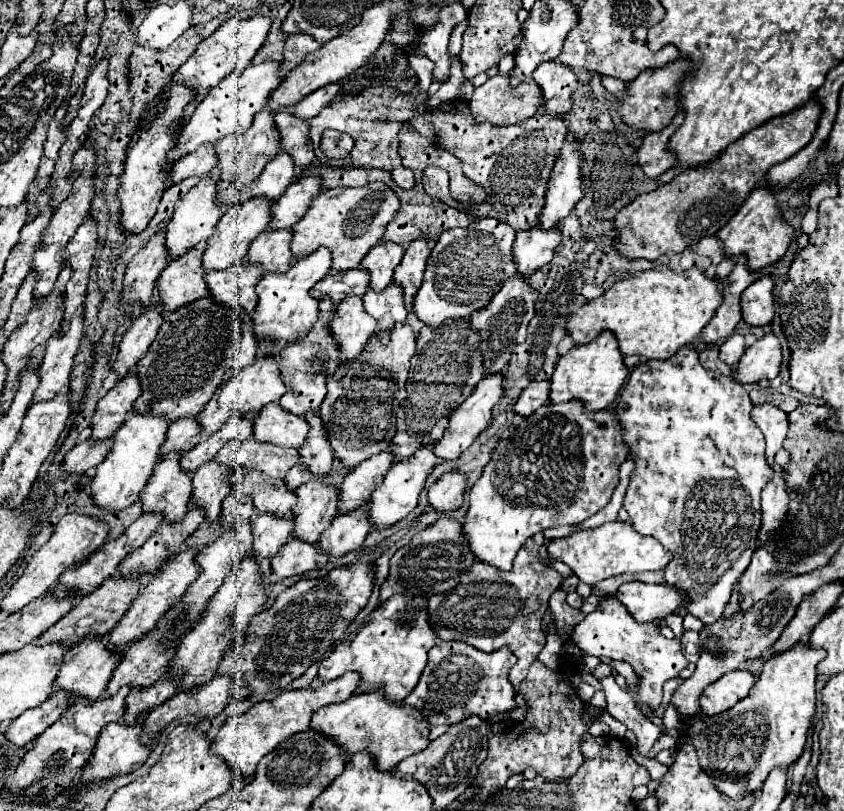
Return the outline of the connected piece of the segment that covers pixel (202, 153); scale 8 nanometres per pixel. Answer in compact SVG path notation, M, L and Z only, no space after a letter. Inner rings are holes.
M206 144L206 146L200 146L194 154L188 154L186 158L182 158L182 162L176 162L172 166L172 172L170 172L170 180L174 184L190 178L190 176L206 176L214 170L216 162L214 162L214 144Z

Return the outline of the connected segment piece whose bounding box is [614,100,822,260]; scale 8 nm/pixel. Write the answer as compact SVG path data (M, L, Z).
M810 100L796 112L772 118L770 122L750 130L740 140L732 142L712 164L686 168L662 188L638 196L614 218L614 230L618 232L614 248L618 254L630 260L658 260L666 252L678 254L700 238L714 236L722 226L726 226L774 164L788 160L812 140L820 112L818 102Z

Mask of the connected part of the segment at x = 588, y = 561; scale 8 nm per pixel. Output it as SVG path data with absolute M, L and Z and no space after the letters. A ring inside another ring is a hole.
M618 520L606 522L594 530L576 532L574 536L568 536L568 538L552 540L548 544L548 556L552 560L560 560L568 564L572 572L588 586L594 586L600 580L610 576L664 570L670 562L670 552L664 550L660 542L638 534L630 522L618 522Z

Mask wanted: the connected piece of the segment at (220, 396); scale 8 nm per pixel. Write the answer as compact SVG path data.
M258 358L252 366L246 366L242 372L238 372L234 378L230 378L228 382L224 382L214 398L206 404L206 408L198 414L198 424L202 426L202 434L204 436L212 436L214 432L218 432L222 428L222 424L230 418L240 418L246 416L248 412L258 412L262 406L266 406L268 402L278 402L278 398L284 394L286 386L282 384L282 378L278 374L278 362L274 358Z

